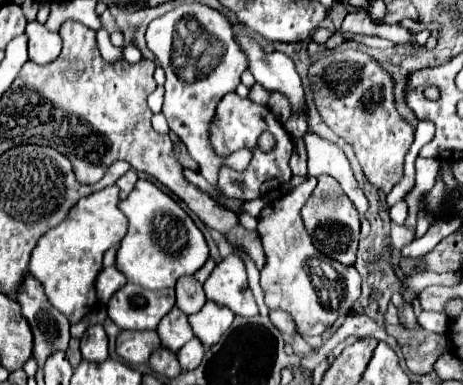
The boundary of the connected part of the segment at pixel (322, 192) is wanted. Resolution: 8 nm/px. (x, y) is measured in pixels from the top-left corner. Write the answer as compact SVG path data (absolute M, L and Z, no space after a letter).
M330 175L318 177L318 185L316 185L314 193L302 207L302 221L306 225L308 235L314 241L314 247L320 253L324 253L326 257L330 257L342 265L354 265L356 245L358 245L358 235L360 235L360 215L334 177L330 177Z

